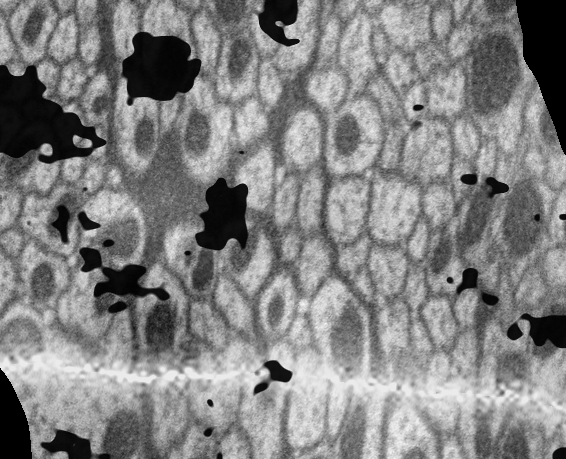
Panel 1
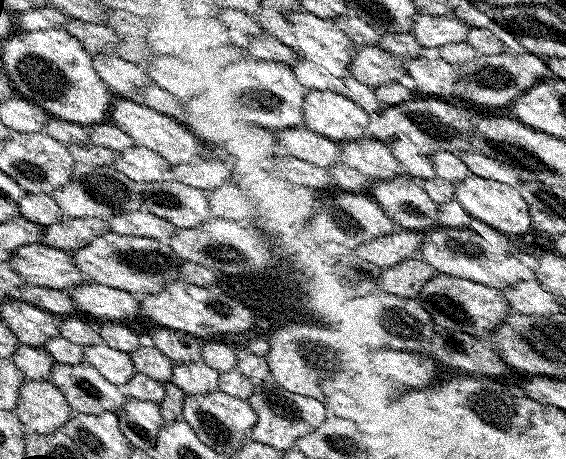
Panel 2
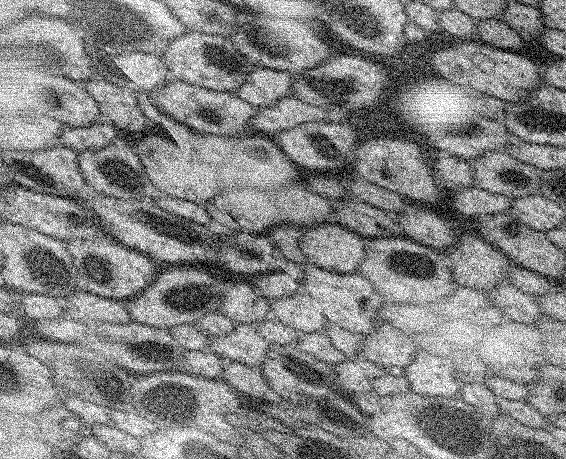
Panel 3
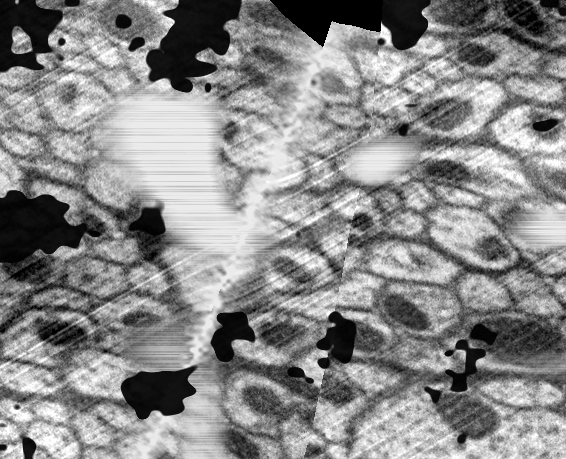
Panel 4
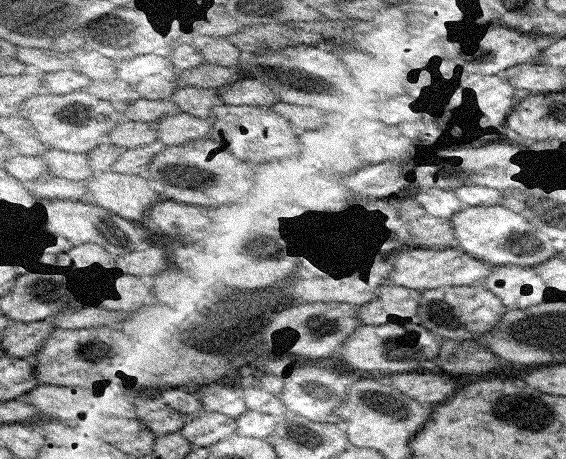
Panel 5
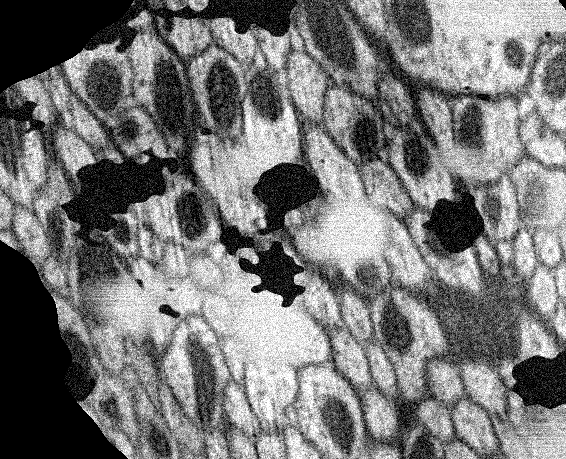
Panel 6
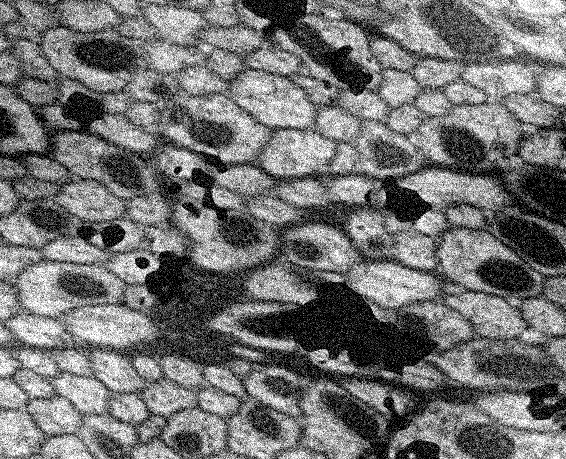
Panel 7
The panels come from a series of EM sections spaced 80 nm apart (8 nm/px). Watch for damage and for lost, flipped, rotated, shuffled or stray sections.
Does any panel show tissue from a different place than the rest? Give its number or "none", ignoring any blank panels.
none

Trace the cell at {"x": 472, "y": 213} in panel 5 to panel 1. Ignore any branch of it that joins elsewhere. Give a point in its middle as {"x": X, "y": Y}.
{"x": 304, "y": 423}

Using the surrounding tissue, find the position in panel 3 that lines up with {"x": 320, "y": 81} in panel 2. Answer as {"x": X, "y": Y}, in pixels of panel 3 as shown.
{"x": 345, "y": 281}

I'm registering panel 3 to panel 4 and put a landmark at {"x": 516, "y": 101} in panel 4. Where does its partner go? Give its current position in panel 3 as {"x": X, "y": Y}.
{"x": 125, "y": 302}

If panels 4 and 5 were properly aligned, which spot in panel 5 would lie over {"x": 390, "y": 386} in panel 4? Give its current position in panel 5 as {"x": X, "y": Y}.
{"x": 446, "y": 395}

